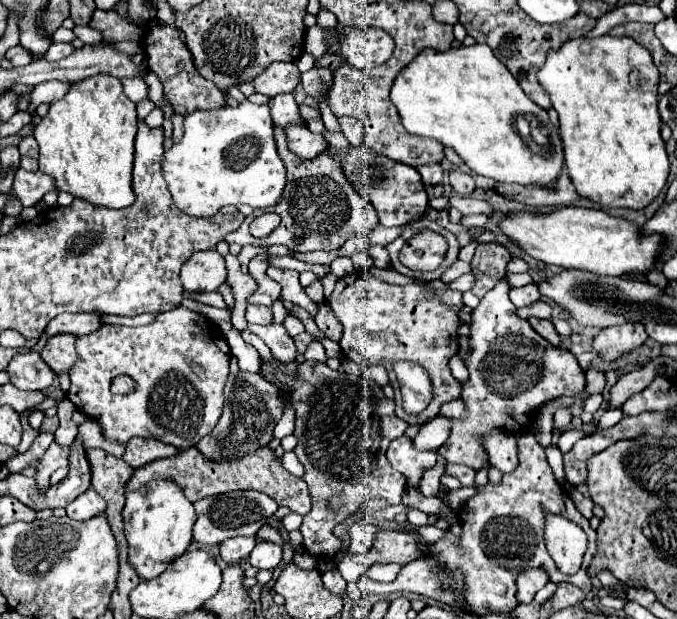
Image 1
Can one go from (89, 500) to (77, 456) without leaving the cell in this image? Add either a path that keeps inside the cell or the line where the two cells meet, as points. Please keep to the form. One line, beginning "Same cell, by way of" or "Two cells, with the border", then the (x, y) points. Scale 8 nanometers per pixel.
Two cells, with the border (65, 508), (76, 497), (78, 497), (78, 495), (81, 495), (82, 493), (84, 493), (84, 491), (87, 491), (91, 486)

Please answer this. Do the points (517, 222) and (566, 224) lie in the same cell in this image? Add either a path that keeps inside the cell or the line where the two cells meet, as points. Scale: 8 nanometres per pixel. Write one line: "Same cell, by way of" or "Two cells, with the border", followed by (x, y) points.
Same cell, by way of (542, 231)

